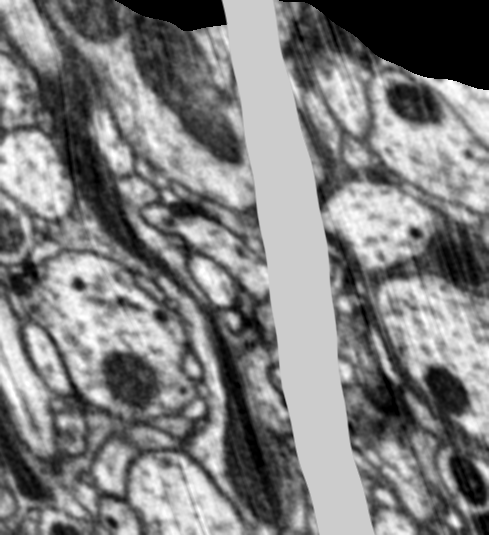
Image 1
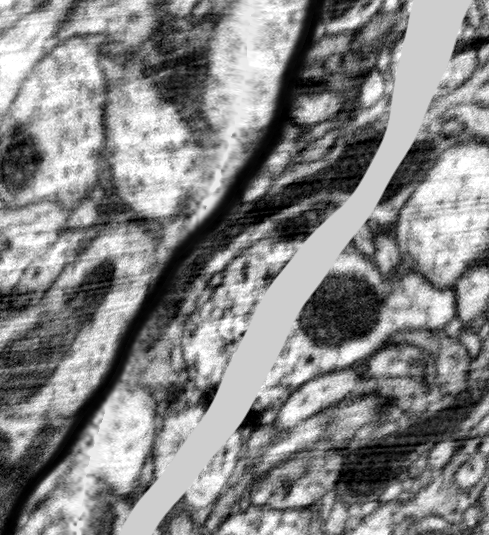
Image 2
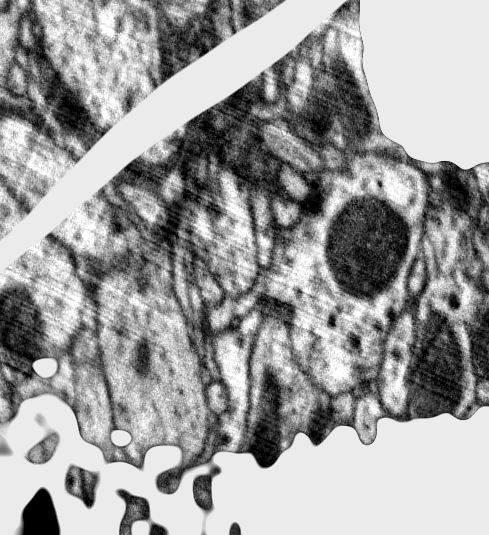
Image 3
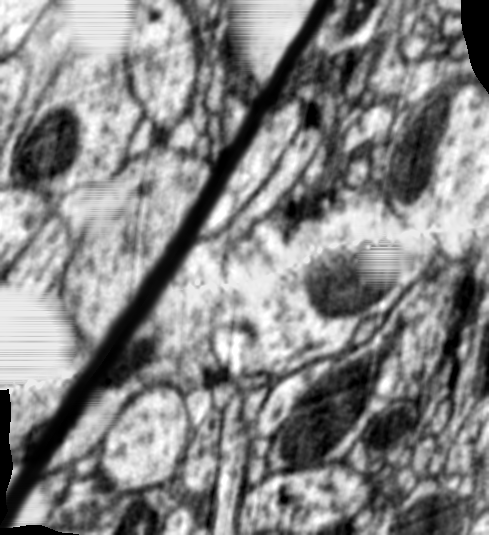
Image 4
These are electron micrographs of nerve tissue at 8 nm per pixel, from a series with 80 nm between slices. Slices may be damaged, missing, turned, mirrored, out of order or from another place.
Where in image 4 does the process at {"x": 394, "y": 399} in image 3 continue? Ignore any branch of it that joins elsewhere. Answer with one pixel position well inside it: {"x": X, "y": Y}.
{"x": 285, "y": 395}

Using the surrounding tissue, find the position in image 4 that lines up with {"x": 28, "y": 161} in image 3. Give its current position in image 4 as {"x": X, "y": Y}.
{"x": 165, "y": 52}

